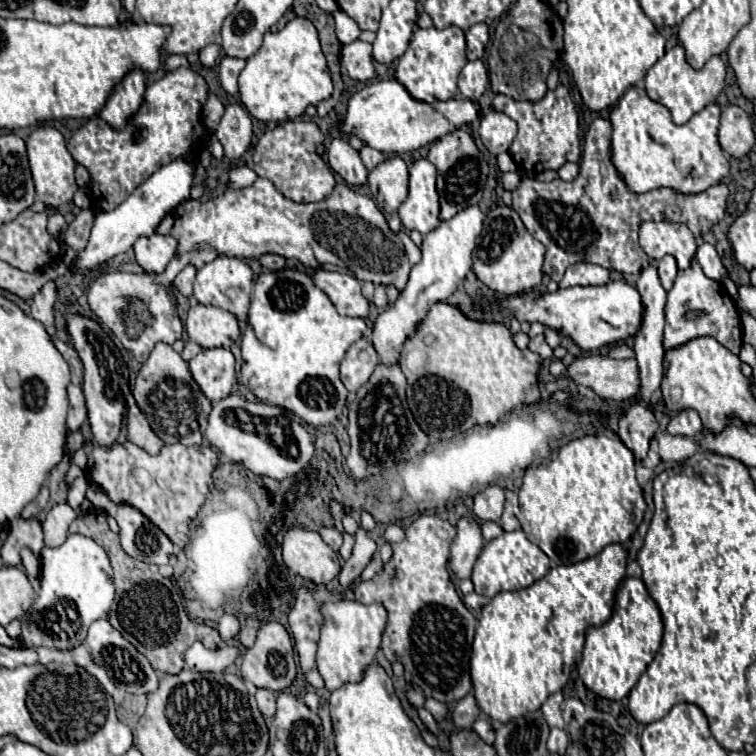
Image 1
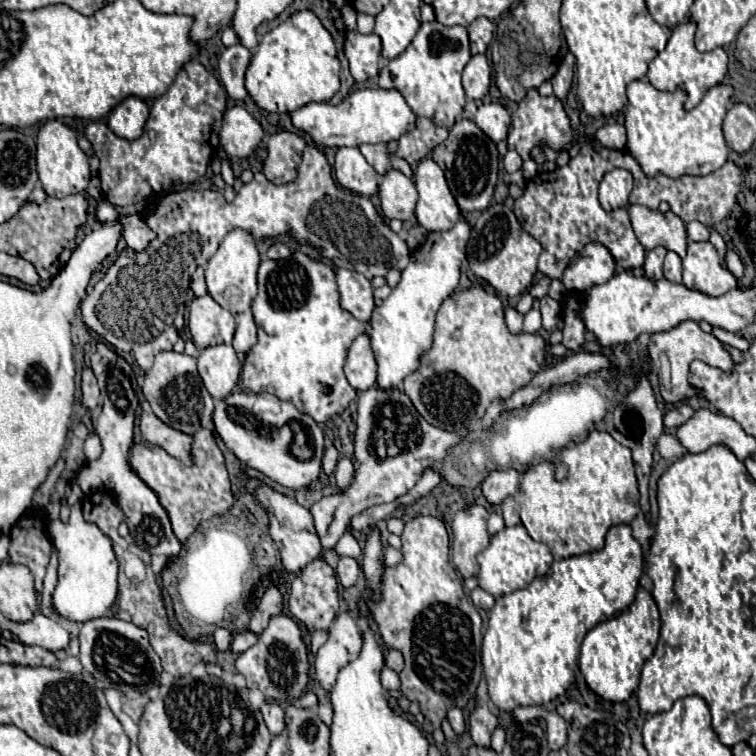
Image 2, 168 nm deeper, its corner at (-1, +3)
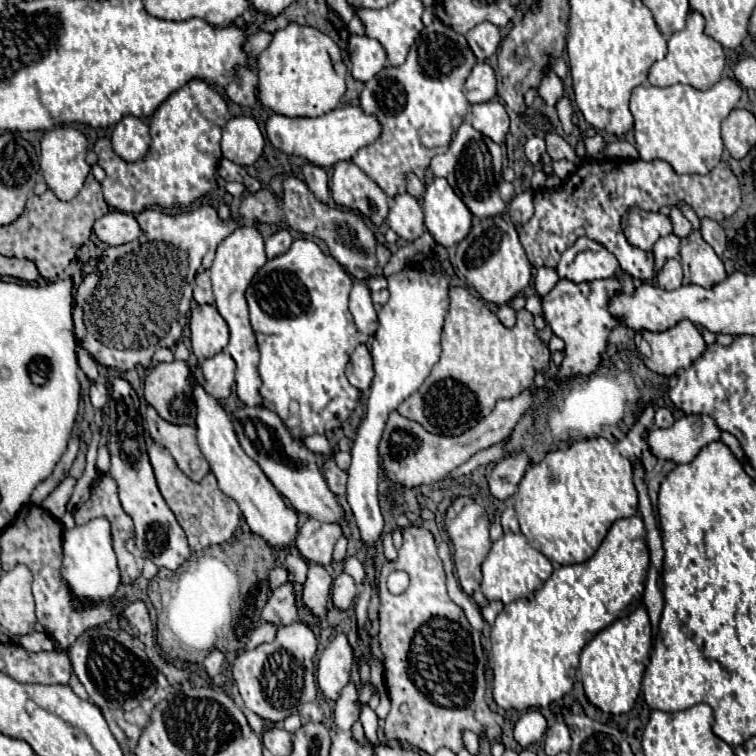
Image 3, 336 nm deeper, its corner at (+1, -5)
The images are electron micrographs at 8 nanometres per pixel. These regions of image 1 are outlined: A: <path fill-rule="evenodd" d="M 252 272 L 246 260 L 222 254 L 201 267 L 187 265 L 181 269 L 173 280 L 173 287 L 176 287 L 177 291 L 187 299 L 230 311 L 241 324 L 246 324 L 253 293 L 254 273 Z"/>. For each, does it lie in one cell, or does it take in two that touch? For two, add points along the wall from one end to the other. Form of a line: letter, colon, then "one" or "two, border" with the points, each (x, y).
A: two, border (198, 267), (192, 285), (192, 297), (194, 300)

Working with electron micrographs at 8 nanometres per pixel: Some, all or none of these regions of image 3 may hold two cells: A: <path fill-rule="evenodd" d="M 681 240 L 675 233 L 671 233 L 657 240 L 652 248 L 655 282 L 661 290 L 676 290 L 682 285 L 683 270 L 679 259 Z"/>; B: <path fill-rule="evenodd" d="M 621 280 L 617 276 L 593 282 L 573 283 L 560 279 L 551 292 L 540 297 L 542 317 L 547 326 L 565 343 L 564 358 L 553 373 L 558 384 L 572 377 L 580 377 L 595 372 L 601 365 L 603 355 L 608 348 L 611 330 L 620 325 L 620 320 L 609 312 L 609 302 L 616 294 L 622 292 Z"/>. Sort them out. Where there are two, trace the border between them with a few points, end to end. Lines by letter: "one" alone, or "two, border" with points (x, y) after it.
A: two, border (678, 258), (672, 257), (668, 259), (656, 273)
B: one

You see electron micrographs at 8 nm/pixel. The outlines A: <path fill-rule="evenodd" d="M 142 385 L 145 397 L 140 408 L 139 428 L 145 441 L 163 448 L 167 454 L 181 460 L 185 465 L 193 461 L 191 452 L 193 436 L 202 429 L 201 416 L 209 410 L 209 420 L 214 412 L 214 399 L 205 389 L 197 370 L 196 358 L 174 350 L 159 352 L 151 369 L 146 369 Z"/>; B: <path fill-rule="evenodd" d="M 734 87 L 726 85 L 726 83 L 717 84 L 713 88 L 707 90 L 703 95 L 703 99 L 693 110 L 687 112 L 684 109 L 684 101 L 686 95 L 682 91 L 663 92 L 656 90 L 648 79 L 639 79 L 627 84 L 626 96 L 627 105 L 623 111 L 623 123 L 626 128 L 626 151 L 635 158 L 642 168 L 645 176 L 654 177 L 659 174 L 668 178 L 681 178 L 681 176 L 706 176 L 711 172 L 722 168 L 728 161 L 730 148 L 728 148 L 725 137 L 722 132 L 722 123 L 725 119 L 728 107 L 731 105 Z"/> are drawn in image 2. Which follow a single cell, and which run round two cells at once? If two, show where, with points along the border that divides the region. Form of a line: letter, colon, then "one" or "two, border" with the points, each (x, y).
A: two, border (144, 403), (165, 423), (192, 436)
B: one

